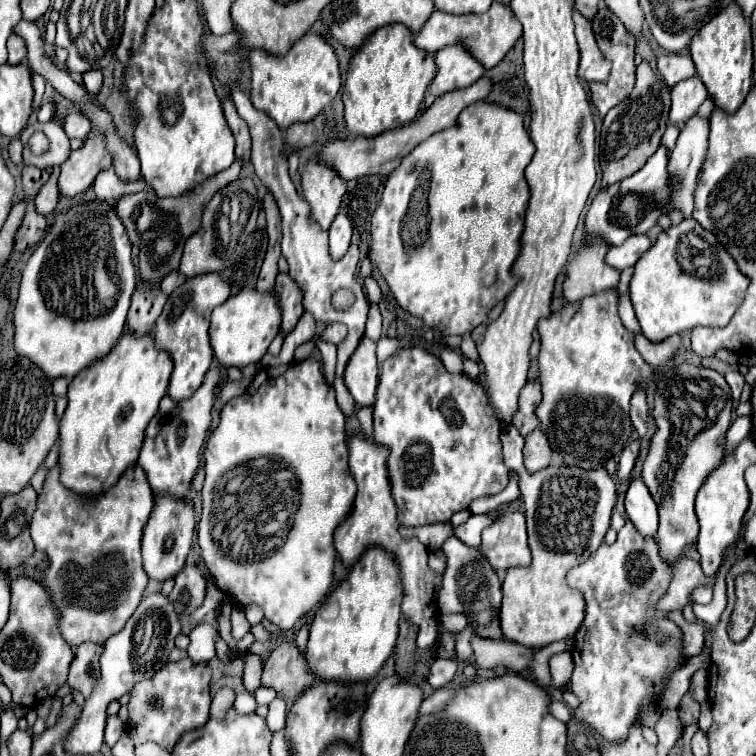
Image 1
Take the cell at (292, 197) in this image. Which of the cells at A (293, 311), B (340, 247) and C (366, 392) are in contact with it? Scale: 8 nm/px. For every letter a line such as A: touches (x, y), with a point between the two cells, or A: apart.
A: touches (300, 289)
B: touches (329, 251)
C: touches (351, 355)

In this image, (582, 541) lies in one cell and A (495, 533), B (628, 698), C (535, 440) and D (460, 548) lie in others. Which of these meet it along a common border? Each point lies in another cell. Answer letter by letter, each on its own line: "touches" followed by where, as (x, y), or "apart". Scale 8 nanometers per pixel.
A: touches (527, 540)
B: touches (579, 589)
C: touches (538, 470)
D: touches (499, 611)

